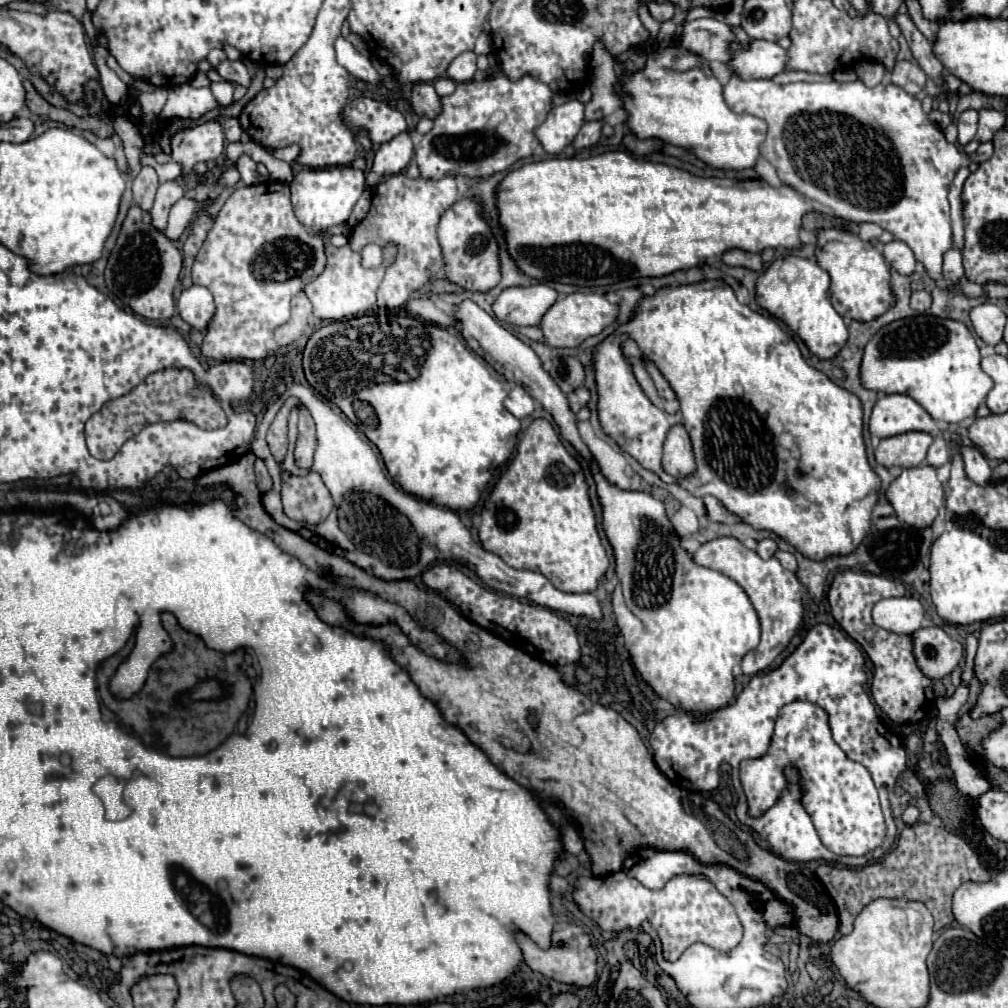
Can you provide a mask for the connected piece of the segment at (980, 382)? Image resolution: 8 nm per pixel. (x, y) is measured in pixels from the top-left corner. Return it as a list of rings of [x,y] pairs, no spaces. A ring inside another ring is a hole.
[[[926,314],[902,318],[878,330],[866,344],[860,374],[866,388],[884,394],[908,394],[932,418],[946,424],[974,418],[992,388],[992,378],[980,368],[976,340],[964,322]]]

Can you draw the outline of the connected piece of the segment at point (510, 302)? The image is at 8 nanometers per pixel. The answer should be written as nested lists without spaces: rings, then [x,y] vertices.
[[[548,284],[506,288],[492,304],[494,314],[514,326],[538,326],[560,294]]]

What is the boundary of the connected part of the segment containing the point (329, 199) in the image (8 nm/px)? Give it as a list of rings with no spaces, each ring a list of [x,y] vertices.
[[[334,166],[326,170],[302,170],[294,176],[290,190],[296,218],[312,232],[320,232],[324,228],[344,224],[348,220],[356,200],[366,190],[366,178],[362,170],[350,166]]]

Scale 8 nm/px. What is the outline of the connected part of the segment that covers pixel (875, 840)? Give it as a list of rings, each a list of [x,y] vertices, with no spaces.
[[[802,700],[786,704],[776,720],[768,754],[756,758],[756,768],[758,760],[762,758],[764,772],[758,770],[758,794],[746,794],[748,814],[752,818],[760,818],[764,810],[770,810],[776,804],[776,800],[764,800],[764,784],[770,780],[776,784],[778,778],[780,782],[784,780],[790,784],[786,770],[794,768],[798,772],[798,786],[802,790],[802,804],[810,814],[822,844],[830,852],[840,856],[864,856],[882,844],[886,826],[872,776],[862,764],[852,762],[846,754],[842,754],[840,746],[836,746],[826,710]]]

